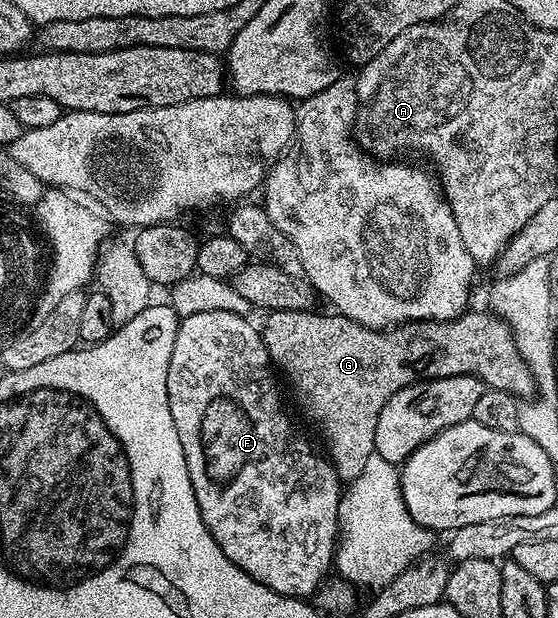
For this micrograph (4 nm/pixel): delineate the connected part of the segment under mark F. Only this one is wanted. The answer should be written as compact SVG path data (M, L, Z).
M197 312L197 316L182 319L177 332L177 340L173 340L173 352L169 360L167 373L167 395L169 396L169 412L173 412L173 424L177 428L177 436L181 436L181 448L185 452L185 464L189 468L189 480L193 484L195 499L201 512L201 520L205 520L205 528L217 540L221 552L244 570L253 580L265 584L265 588L273 588L273 592L284 594L290 598L306 599L319 589L319 583L328 577L333 566L339 537L339 500L341 483L331 459L319 454L295 431L289 415L283 411L283 398L279 395L279 386L275 383L276 371L269 352L263 343L263 335L251 323L250 317L233 312Z

